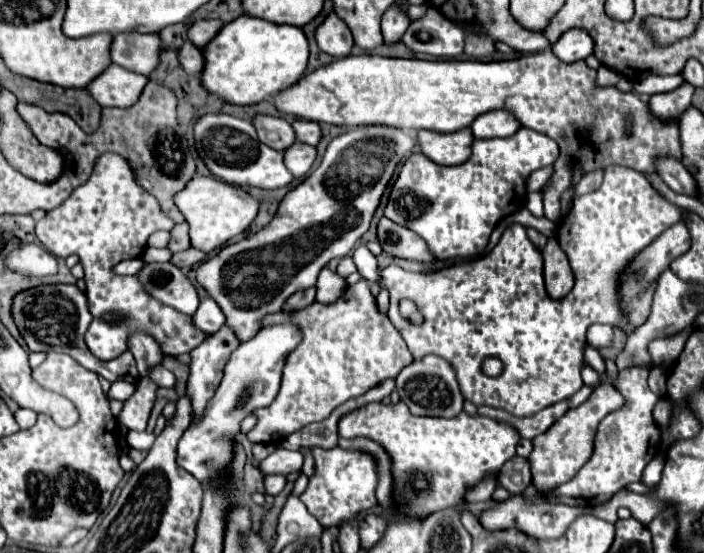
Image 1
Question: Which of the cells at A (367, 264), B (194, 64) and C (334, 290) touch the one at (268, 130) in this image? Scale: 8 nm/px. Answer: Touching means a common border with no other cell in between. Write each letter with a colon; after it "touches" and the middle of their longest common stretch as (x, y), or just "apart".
A: apart
B: apart
C: apart

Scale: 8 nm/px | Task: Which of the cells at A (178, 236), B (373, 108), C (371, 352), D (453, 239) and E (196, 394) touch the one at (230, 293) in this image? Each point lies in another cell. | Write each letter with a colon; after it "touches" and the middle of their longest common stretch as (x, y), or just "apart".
A: apart
B: touches (381, 124)
C: touches (270, 314)
D: touches (408, 156)
E: touches (234, 331)

